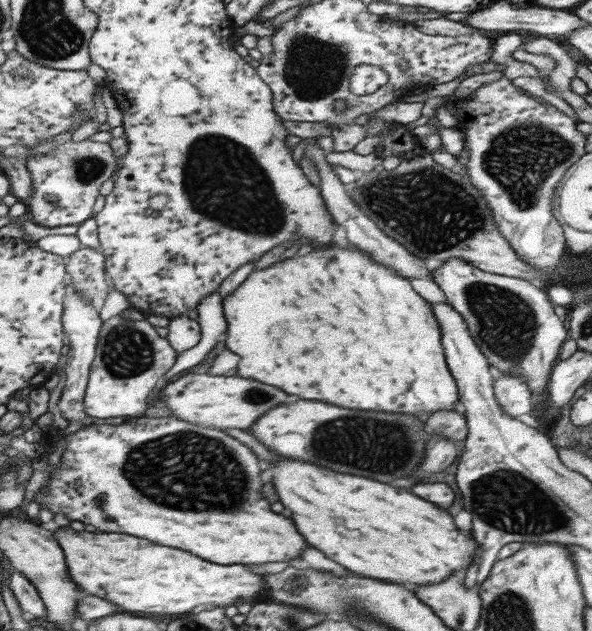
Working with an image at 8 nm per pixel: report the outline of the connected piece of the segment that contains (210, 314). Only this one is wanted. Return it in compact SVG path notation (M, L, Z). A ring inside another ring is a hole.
M217 290L207 296L198 308L198 322L201 324L202 340L186 352L188 358L177 358L176 366L172 368L172 376L198 366L202 360L210 356L210 352L218 346L218 338L226 338L228 321L225 313L224 298Z

